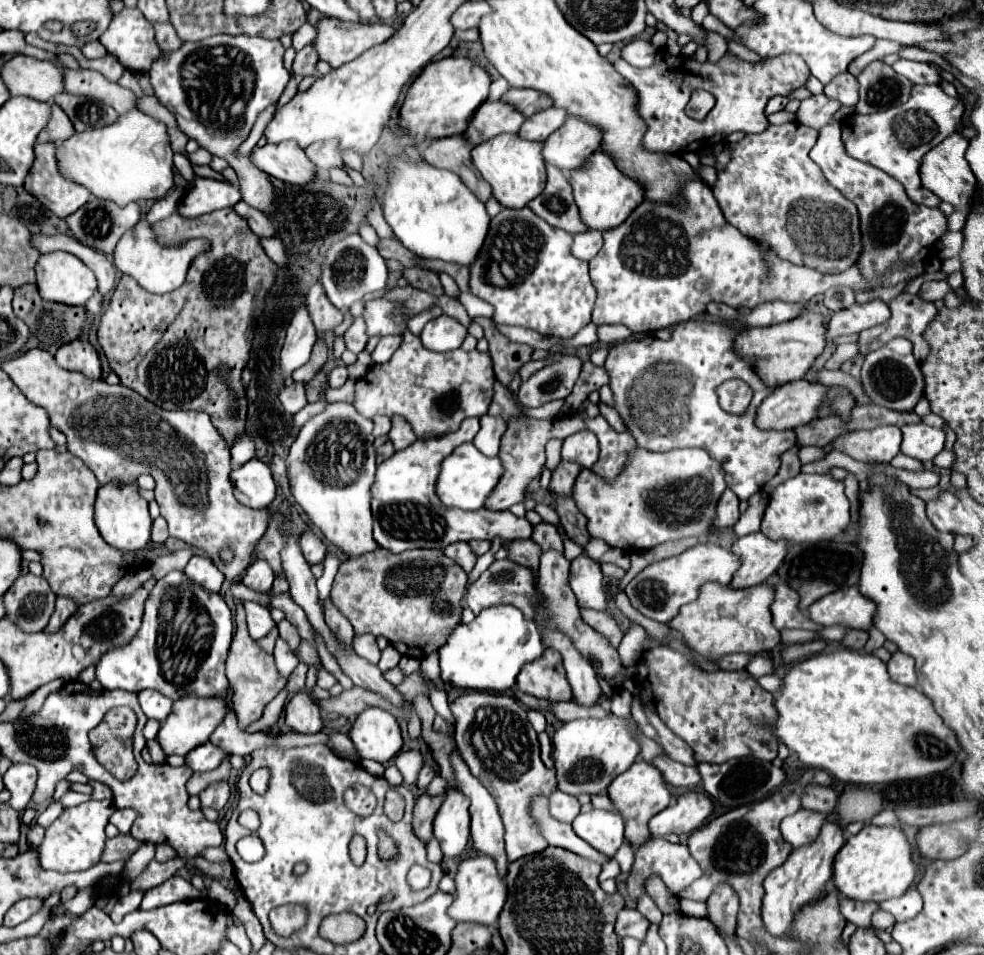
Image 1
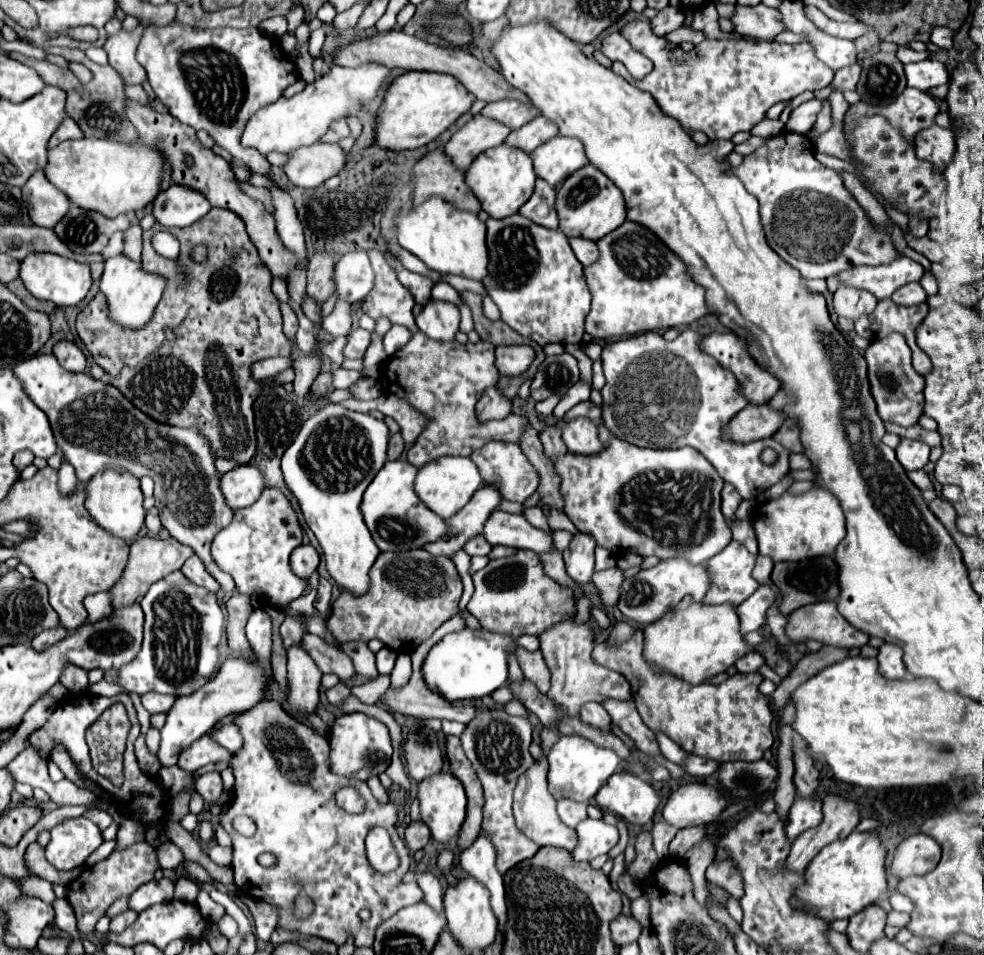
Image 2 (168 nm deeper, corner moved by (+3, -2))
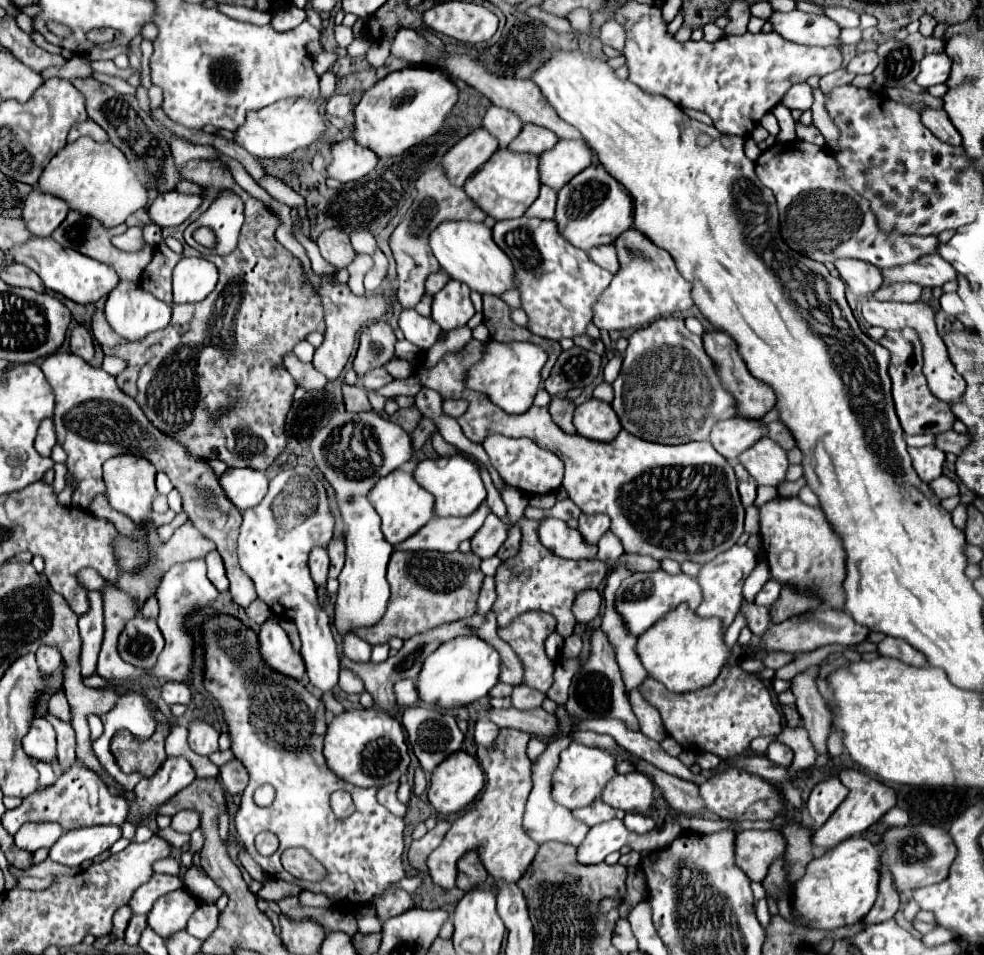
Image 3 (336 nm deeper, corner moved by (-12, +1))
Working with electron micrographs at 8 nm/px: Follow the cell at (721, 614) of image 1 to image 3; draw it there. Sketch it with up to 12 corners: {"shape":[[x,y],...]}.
{"shape":[[681,604],[639,636],[667,690],[711,684],[731,658],[719,618]]}

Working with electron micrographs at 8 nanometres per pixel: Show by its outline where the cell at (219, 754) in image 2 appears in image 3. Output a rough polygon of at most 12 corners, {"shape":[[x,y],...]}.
{"shape":[[191,722],[189,746],[201,756],[219,750],[219,732]]}

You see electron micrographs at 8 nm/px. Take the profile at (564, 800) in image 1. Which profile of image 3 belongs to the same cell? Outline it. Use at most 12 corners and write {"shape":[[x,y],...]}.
{"shape":[[601,798],[585,808],[573,810],[573,816],[595,826],[615,818],[615,810]]}

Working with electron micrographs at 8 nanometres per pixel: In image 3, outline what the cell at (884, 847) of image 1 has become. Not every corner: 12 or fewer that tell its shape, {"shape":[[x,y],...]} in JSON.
{"shape":[[853,836],[807,864],[793,908],[811,928],[861,922],[881,856]]}

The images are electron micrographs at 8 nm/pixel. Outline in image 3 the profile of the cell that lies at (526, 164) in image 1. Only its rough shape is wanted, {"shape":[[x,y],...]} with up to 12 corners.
{"shape":[[501,148],[463,190],[489,216],[525,214],[539,158]]}

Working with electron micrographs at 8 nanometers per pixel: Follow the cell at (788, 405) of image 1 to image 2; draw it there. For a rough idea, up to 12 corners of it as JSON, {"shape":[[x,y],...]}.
{"shape":[[746,405],[724,425],[724,439],[752,443],[774,435],[782,411]]}

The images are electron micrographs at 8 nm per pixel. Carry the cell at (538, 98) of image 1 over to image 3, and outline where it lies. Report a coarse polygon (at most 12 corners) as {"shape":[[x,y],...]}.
{"shape":[[491,106],[483,126],[505,148],[523,128],[507,108]]}

